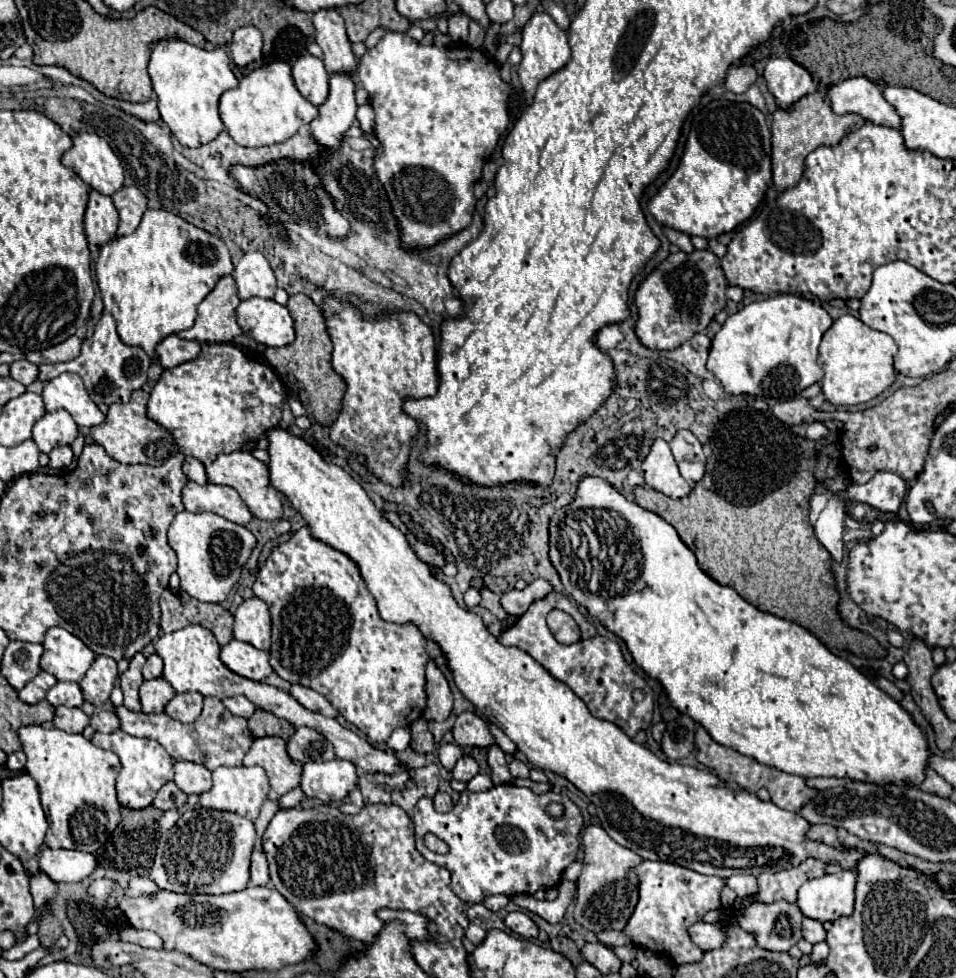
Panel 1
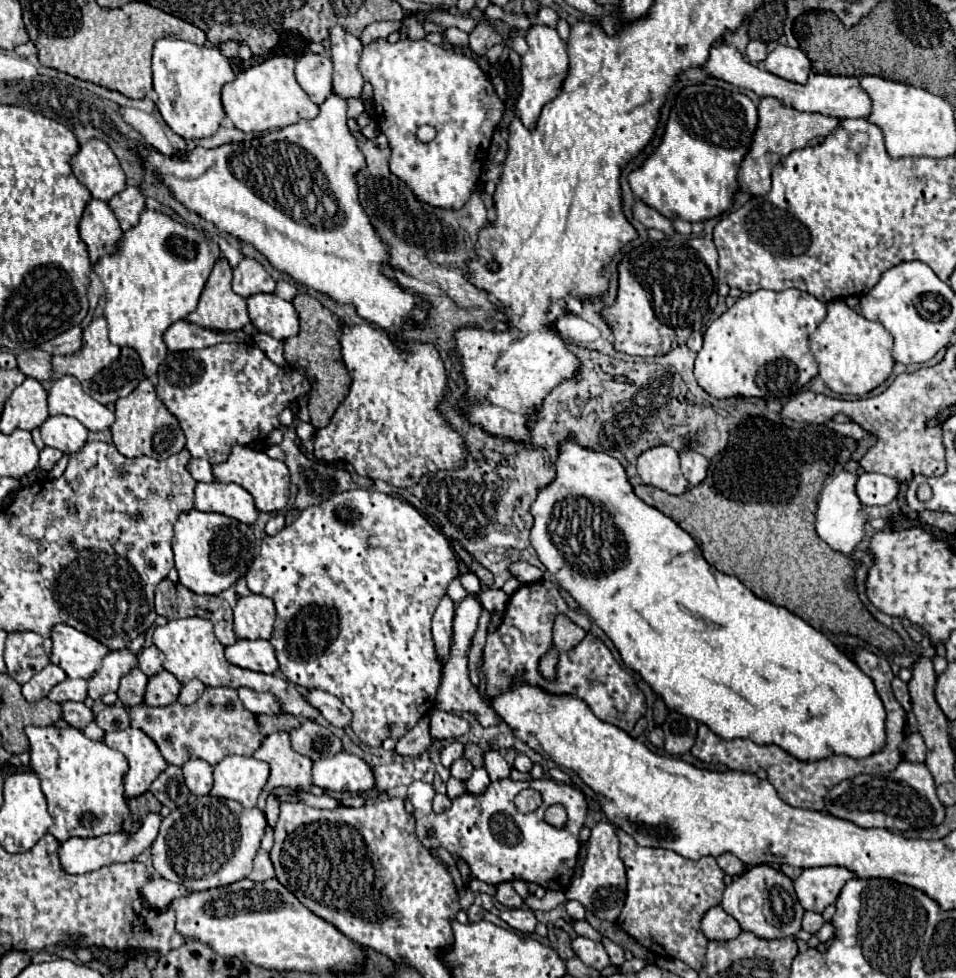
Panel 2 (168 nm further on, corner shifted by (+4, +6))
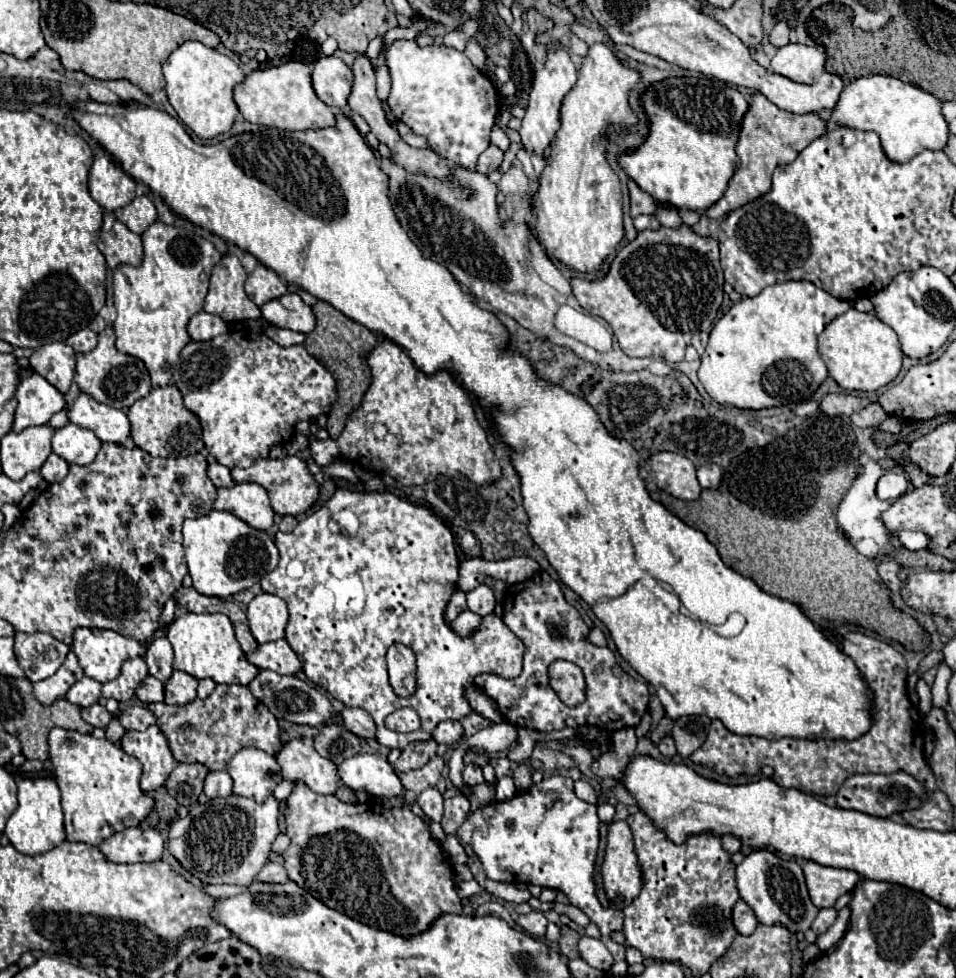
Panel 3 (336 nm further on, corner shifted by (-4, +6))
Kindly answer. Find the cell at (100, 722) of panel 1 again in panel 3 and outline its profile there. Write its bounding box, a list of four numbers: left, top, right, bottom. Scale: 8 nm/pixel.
[117,706,155,730]

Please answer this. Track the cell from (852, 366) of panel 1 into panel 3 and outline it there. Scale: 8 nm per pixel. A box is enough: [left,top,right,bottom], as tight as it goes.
[819,308,901,392]

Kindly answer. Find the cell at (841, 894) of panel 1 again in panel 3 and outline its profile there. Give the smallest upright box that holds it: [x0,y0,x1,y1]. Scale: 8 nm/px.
[803,862,859,908]

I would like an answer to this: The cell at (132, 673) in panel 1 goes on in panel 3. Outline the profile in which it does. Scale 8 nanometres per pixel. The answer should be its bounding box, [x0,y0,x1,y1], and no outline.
[135,676,163,704]

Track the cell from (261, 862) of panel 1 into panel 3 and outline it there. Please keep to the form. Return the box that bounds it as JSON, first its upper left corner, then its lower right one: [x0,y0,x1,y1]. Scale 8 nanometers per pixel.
[257,862,287,884]

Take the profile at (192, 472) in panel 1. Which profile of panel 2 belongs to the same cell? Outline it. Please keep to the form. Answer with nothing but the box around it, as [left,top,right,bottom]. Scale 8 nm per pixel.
[187,458,215,482]

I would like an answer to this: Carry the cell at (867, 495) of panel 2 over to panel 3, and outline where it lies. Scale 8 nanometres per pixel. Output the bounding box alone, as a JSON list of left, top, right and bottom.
[877,470,907,502]

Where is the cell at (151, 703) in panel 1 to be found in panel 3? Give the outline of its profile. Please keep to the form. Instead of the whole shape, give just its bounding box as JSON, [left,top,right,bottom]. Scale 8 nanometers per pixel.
[165,670,197,704]

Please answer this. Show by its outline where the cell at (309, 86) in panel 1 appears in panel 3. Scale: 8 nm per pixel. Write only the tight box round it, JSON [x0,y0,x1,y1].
[313,56,351,108]

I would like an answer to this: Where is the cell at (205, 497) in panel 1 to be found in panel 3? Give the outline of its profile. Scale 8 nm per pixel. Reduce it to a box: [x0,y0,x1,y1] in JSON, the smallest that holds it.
[215,484,273,530]

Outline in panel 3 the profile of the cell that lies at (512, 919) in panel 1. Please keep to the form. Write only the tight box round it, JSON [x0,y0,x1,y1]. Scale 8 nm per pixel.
[517,910,547,936]

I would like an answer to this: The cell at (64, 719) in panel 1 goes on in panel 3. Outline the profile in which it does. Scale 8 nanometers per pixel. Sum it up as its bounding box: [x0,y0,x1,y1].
[81,704,111,728]

